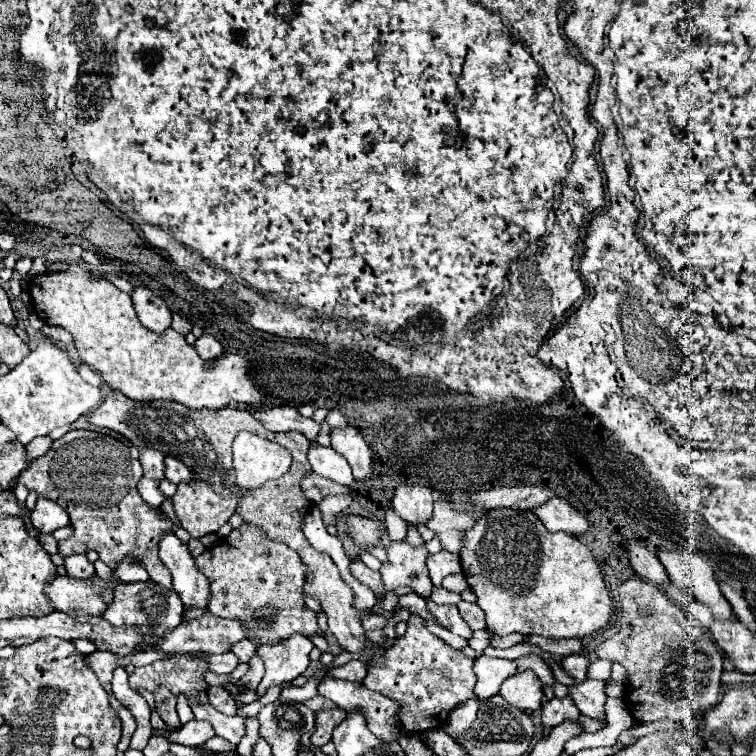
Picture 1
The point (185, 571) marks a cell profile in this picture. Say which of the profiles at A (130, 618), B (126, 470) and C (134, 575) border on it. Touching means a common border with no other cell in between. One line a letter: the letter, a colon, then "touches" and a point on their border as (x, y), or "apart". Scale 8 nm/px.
A: touches (179, 597)
B: touches (161, 558)
C: apart

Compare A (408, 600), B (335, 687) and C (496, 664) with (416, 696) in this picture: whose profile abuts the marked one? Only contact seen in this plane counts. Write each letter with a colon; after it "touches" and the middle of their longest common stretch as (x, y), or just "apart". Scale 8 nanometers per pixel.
A: touches (418, 615)
B: touches (389, 699)
C: touches (475, 677)

